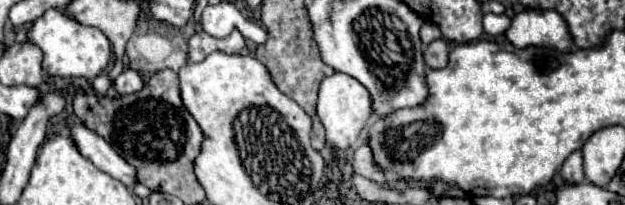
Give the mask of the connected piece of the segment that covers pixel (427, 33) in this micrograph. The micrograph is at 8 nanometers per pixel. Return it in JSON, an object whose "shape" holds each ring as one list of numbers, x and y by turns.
{"shape":[[425,23,425,25,421,27,421,31,419,31,419,37,421,37,421,41,427,45,427,43,431,43,433,39,439,39,439,37,441,37,441,31,439,31,439,27,433,25,433,23]]}

